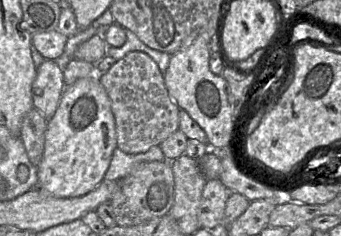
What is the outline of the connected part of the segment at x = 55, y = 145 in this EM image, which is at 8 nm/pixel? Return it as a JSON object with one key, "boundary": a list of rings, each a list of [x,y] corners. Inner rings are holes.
{"boundary":[[[81,78],[67,86],[54,116],[47,121],[44,153],[38,169],[38,187],[57,198],[75,198],[93,191],[104,179],[112,154],[117,148],[117,134],[111,101],[99,79]]]}

